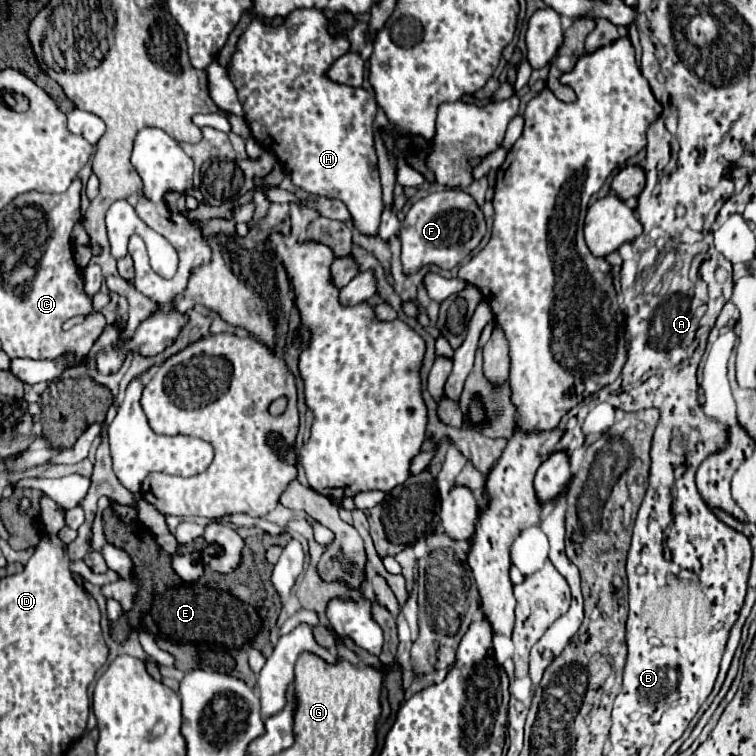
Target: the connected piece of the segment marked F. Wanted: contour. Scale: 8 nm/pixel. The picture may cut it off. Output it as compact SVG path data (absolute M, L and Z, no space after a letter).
M458 188L428 194L408 210L404 218L404 228L400 230L404 272L416 272L420 266L428 262L438 264L444 270L450 270L480 244L484 234L484 216L470 194Z

